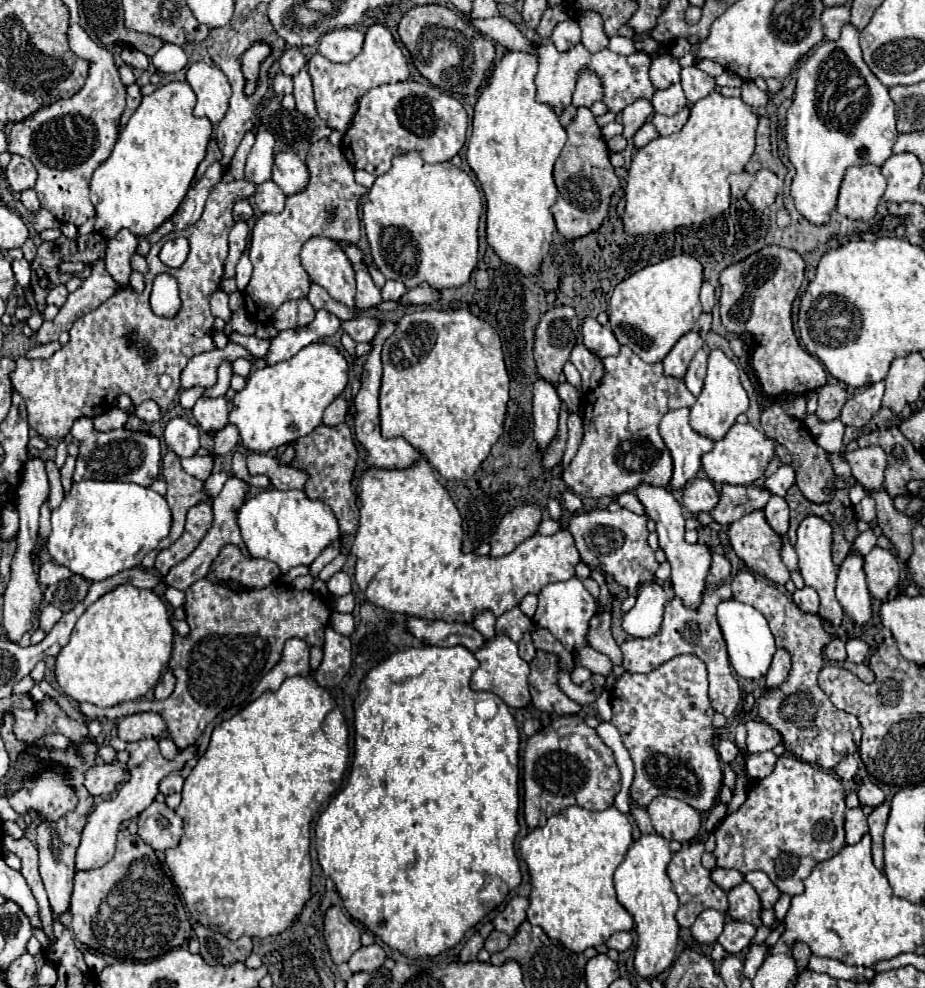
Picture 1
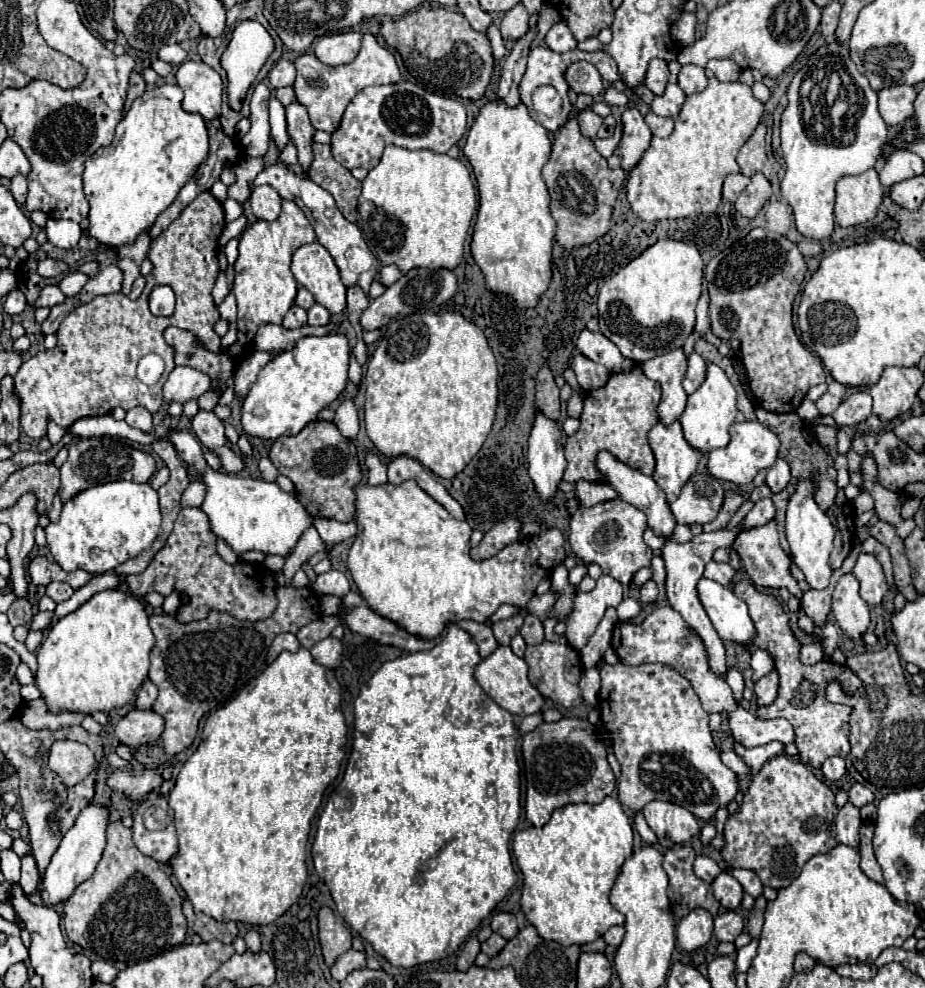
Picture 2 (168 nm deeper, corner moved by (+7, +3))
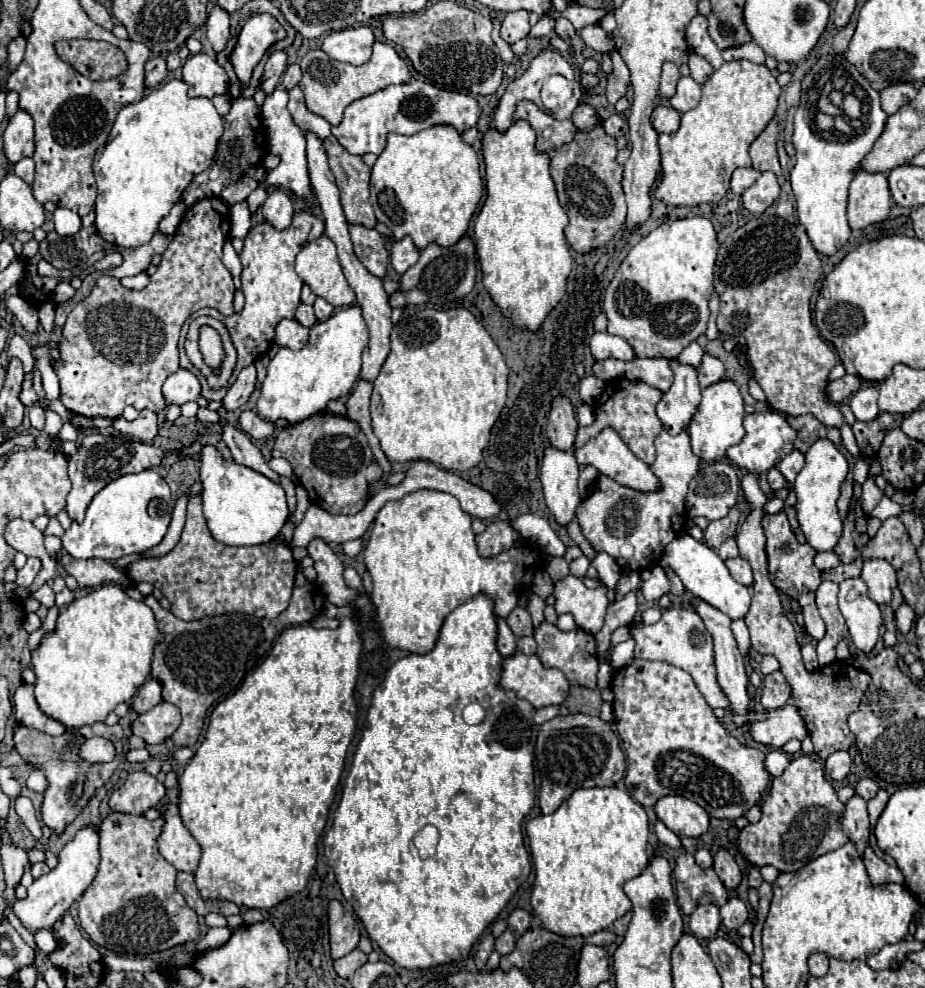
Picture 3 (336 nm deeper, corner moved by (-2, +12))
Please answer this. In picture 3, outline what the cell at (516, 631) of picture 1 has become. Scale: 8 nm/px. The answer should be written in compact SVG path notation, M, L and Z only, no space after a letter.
M516 606L516 608L508 614L506 622L508 622L510 630L512 630L518 638L520 638L520 636L532 636L534 626L532 626L532 620L530 620L530 614L528 614L526 608Z

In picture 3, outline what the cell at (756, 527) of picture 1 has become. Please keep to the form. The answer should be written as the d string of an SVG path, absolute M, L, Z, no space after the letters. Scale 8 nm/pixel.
M778 512L778 514L766 514L764 520L762 520L762 526L766 530L766 552L768 552L768 570L770 570L770 580L774 582L774 586L778 590L782 590L784 594L788 594L790 598L798 600L800 608L802 608L802 614L804 614L804 622L806 622L806 630L808 634L814 638L814 640L820 640L824 638L826 634L826 626L824 626L824 620L820 618L818 614L818 608L816 608L816 602L814 602L814 594L822 582L820 578L820 570L814 566L814 556L816 556L816 550L806 542L806 544L800 544L794 536L794 532L790 530L790 524L788 524L788 518L784 512Z

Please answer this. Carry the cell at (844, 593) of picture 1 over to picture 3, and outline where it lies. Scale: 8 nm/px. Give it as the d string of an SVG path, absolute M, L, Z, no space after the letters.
M862 578L844 580L840 584L838 604L850 628L850 640L854 642L854 646L864 654L872 652L880 636L878 632L882 624L882 614L878 604L868 598L864 580Z

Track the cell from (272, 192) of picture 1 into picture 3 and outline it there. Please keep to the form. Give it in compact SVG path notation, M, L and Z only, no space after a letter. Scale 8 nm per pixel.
M274 188L262 206L262 214L276 230L286 230L294 216L294 202L282 188Z

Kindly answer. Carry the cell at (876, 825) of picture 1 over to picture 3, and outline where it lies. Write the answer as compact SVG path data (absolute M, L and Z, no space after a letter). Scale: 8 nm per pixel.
M870 846L864 852L864 866L872 884L880 886L880 884L890 884L890 882L896 882L896 884L904 882L904 874L898 868L886 864Z

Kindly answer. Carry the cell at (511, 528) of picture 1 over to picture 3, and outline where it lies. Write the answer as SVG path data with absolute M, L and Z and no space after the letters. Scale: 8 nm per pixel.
M490 522L486 526L486 530L482 534L476 536L476 544L478 544L478 554L482 558L490 558L496 556L504 550L510 550L512 544L520 538L520 534L508 524L508 522Z

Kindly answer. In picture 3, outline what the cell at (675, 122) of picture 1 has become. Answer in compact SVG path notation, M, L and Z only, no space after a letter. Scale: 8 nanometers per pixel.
M656 106L654 112L652 112L652 118L650 118L654 130L658 134L662 132L676 132L678 126L680 126L680 114L674 110L674 108L668 108L668 106Z

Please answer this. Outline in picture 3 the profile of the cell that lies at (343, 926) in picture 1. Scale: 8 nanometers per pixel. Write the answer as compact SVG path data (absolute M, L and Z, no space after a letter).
M332 900L328 906L328 930L330 930L330 952L332 958L342 958L350 954L358 946L360 930L358 922L352 914L344 910L344 906L338 900Z

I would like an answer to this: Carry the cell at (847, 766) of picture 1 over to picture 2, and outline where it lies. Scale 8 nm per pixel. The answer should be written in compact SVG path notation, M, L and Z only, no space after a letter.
M837 755L837 757L829 757L829 759L823 763L821 771L823 771L825 779L829 779L829 781L841 779L841 777L845 775L845 761L843 761L843 757L839 757L839 755Z

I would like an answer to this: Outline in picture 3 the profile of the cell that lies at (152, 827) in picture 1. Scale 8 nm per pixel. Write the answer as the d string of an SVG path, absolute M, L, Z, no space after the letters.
M166 804L164 810L164 830L158 838L160 854L180 872L196 872L196 864L200 862L200 846L182 824L176 804Z

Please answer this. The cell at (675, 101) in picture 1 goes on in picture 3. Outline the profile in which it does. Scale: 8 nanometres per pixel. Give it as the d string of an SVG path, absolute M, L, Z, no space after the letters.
M680 78L678 82L678 92L670 98L670 104L672 108L676 108L680 114L696 108L700 102L700 86L690 78Z

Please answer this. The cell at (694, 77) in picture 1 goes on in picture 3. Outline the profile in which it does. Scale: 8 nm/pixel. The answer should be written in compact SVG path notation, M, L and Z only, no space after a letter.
M690 54L690 60L688 60L688 66L690 66L690 76L698 82L698 84L704 84L710 74L714 72L714 68L698 54Z

